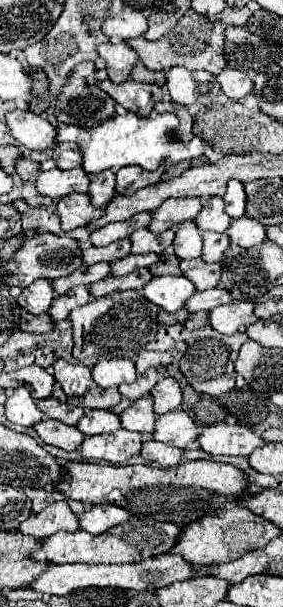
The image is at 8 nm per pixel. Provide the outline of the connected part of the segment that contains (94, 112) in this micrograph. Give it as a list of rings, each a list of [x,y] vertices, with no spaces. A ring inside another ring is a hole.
[[[81,63],[63,87],[55,115],[59,121],[77,127],[95,127],[105,119],[117,115],[115,99],[97,87],[97,67],[93,63]]]

